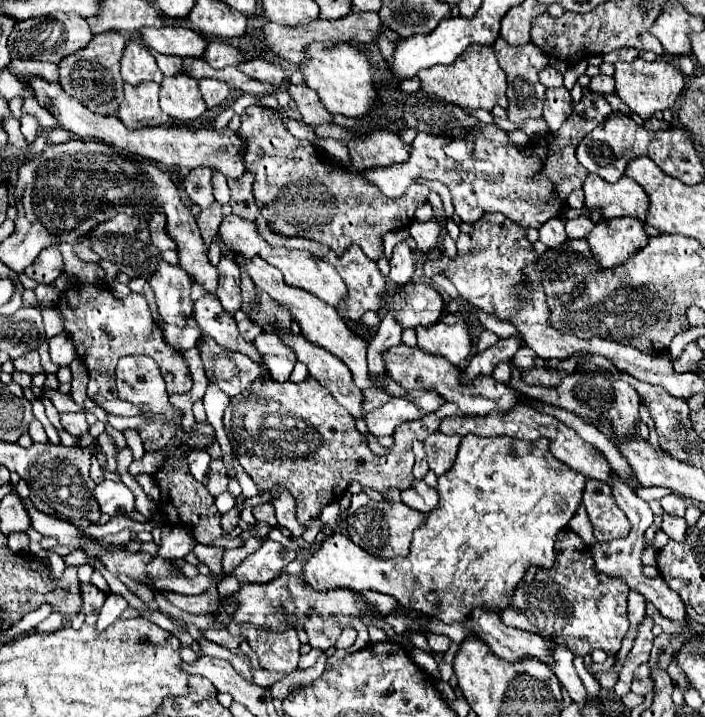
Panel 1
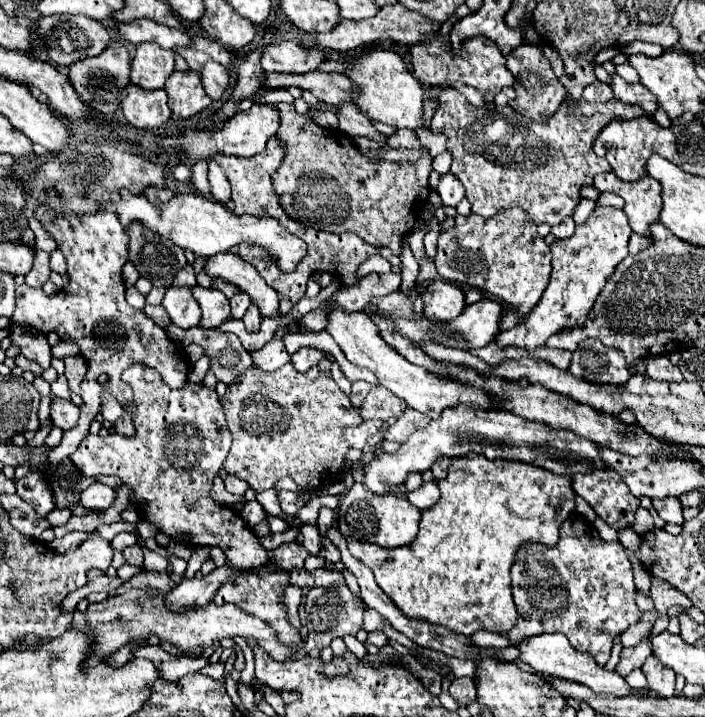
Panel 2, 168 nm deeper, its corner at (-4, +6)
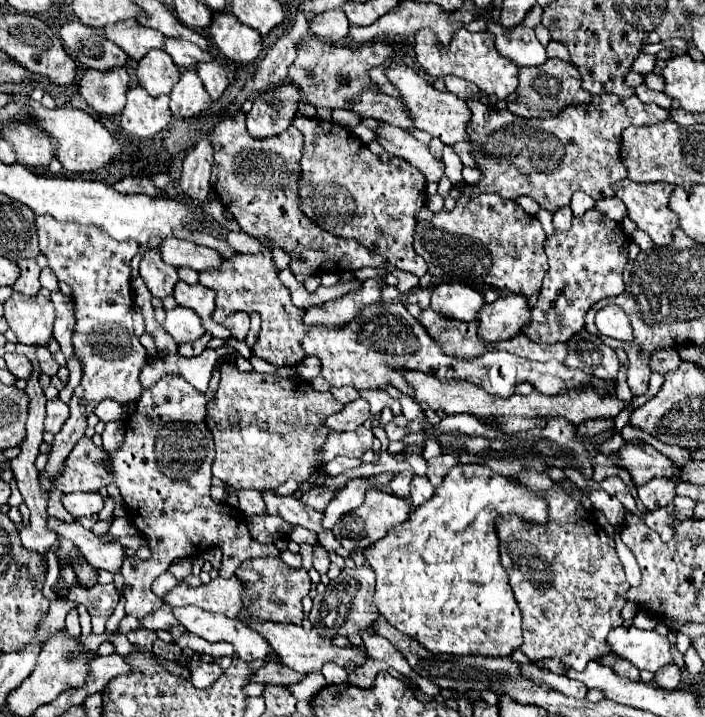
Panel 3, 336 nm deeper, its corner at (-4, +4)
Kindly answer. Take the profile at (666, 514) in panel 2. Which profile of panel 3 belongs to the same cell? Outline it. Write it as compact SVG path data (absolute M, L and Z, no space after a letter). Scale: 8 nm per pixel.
M665 477L651 479L647 485L639 487L639 499L649 511L665 507L675 499L675 481Z

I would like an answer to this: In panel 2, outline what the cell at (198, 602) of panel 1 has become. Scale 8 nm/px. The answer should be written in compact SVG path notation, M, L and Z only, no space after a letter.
M129 589L115 597L107 597L105 601L91 603L85 613L75 609L71 627L77 631L91 631L91 635L95 635L95 655L91 659L87 659L87 667L93 667L95 659L103 659L103 655L115 653L123 645L127 645L129 639L135 639L135 637L147 639L149 633L155 633L161 639L171 641L177 649L187 651L187 653L195 651L197 647L207 649L215 641L221 641L225 637L255 637L259 641L259 645L275 661L285 661L293 653L297 653L295 647L287 647L287 645L279 643L279 637L275 635L275 629L269 623L261 621L259 617L247 615L237 605L207 603L205 607L189 609L183 613L171 613L169 609L165 609L165 597L157 597L157 595L141 591L141 589Z

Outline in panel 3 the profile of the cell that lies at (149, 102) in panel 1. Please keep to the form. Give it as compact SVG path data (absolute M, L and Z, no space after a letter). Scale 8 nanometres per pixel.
M139 85L127 91L127 105L121 113L125 131L137 137L151 137L167 127L171 119L169 97L151 97Z

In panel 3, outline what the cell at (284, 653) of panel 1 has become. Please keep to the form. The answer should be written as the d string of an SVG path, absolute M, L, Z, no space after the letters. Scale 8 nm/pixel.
M217 577L211 579L209 585L199 585L199 587L189 587L185 583L179 583L173 591L165 595L165 603L173 607L183 607L183 605L195 605L201 607L203 611L209 613L221 613L225 617L235 619L243 609L243 593L247 587L239 577Z

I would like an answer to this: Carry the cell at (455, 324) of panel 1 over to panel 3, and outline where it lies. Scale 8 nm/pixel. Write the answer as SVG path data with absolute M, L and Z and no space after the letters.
M499 297L479 311L477 335L485 343L505 341L519 335L519 325L527 321L527 299L525 297Z

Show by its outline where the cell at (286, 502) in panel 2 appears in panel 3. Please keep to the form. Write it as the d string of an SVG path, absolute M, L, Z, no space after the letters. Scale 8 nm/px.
M313 487L311 491L307 491L307 493L303 493L303 497L299 497L299 501L303 503L303 505L309 505L309 507L313 507L315 511L325 511L325 505L333 499L333 491L329 491L329 489L325 489L325 487Z

